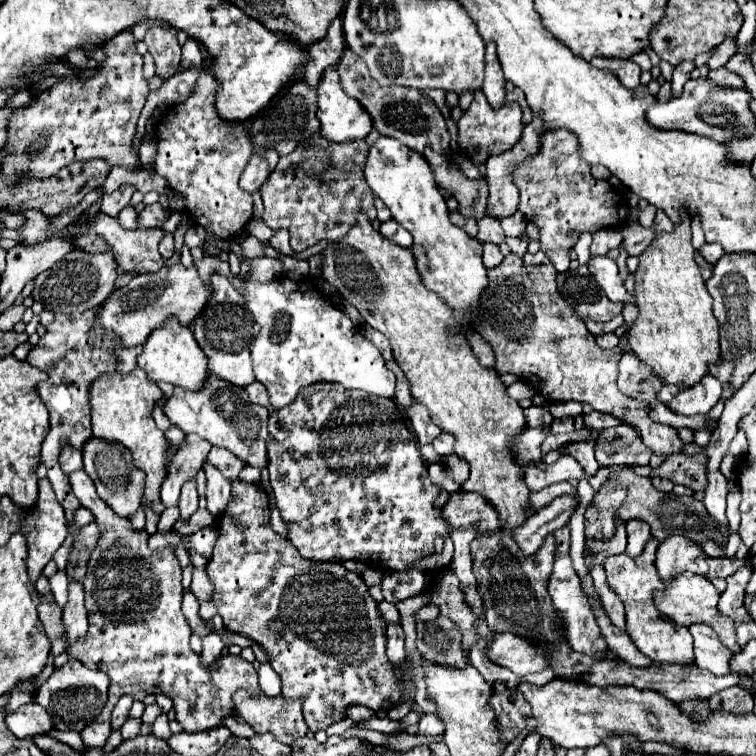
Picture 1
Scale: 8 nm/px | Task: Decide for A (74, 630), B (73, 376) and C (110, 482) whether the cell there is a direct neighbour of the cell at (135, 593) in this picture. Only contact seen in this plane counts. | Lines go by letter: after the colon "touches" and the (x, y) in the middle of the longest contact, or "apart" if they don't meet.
A: touches (87, 614)
B: touches (73, 492)
C: touches (100, 497)

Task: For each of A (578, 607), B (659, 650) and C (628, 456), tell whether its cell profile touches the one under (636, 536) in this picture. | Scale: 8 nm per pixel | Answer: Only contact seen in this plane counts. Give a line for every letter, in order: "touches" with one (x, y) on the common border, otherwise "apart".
A: apart
B: touches (640, 552)
C: apart

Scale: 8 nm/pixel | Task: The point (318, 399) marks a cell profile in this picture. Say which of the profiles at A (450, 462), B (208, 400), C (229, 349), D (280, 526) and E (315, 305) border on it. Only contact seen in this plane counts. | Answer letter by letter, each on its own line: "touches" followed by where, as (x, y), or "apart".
A: touches (432, 480)
B: touches (266, 440)
C: apart
D: touches (282, 518)
E: touches (336, 383)

